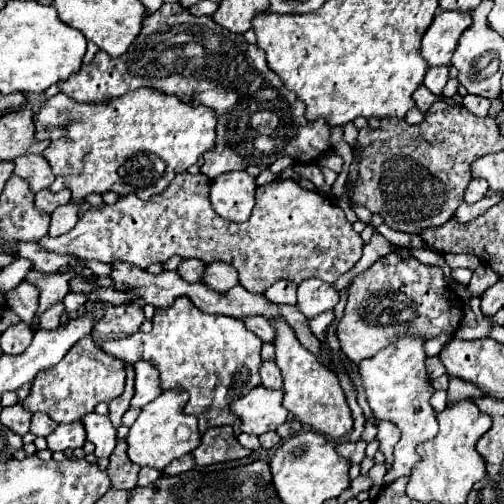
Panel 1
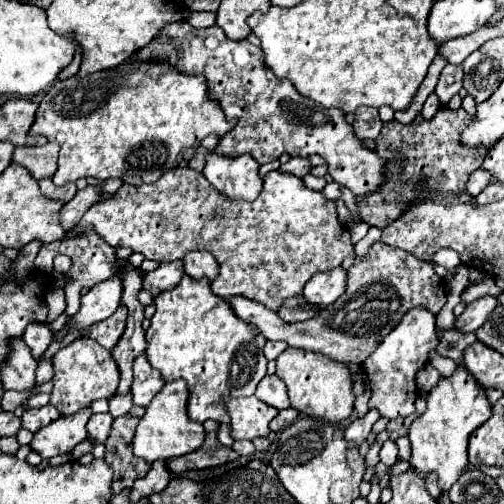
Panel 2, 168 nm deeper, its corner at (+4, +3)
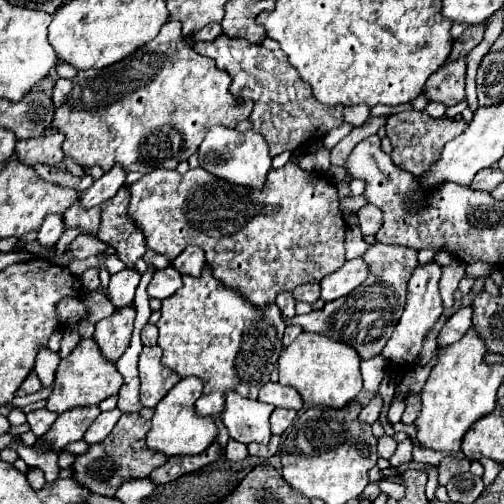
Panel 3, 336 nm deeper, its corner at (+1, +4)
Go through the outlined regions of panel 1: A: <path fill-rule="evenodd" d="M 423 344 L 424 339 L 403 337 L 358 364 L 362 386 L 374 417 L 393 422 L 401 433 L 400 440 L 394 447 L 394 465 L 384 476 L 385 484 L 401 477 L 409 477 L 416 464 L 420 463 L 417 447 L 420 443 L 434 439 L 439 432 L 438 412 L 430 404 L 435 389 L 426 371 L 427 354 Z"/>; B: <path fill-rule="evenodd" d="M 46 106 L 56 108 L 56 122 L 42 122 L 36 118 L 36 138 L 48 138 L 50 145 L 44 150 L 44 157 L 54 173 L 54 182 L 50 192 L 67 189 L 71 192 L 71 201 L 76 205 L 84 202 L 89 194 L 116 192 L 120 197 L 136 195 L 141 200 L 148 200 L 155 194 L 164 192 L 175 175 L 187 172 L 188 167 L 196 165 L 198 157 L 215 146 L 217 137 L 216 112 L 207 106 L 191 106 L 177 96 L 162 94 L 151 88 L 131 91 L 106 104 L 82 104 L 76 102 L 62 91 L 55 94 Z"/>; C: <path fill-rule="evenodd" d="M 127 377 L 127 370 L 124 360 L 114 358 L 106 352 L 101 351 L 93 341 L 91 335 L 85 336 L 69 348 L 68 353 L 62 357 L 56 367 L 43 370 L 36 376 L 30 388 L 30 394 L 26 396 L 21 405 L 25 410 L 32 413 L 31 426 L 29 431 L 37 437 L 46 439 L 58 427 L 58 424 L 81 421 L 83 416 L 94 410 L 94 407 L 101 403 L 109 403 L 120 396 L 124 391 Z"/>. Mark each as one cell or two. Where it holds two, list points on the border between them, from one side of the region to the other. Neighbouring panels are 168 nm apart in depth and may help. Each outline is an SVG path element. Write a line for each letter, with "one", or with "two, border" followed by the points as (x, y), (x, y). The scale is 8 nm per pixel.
A: one
B: one
C: two, border (32, 414), (42, 411), (47, 413), (57, 424)

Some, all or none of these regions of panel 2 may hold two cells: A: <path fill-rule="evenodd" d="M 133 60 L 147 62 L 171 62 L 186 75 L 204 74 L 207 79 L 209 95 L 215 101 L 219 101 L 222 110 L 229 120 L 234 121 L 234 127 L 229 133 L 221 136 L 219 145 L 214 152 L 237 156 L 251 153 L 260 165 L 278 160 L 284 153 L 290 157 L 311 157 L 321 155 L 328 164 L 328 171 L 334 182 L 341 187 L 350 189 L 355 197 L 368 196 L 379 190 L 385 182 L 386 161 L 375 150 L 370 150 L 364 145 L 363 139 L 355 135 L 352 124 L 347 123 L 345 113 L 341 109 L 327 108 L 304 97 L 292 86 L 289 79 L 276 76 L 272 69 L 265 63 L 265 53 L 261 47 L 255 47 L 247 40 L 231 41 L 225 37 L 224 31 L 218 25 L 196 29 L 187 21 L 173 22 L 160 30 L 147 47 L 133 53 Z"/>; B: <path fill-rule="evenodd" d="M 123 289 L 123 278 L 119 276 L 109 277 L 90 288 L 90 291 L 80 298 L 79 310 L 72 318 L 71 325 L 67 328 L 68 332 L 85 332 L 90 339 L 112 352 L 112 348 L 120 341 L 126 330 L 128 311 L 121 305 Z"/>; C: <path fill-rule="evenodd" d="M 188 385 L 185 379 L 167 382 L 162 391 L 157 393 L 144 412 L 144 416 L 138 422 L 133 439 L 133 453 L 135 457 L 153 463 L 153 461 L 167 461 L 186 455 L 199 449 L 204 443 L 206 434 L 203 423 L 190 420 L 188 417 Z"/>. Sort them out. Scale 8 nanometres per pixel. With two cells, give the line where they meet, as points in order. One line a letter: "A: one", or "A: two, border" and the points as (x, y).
A: one
B: two, border (120, 303), (119, 307), (109, 316), (94, 323), (87, 333)
C: one

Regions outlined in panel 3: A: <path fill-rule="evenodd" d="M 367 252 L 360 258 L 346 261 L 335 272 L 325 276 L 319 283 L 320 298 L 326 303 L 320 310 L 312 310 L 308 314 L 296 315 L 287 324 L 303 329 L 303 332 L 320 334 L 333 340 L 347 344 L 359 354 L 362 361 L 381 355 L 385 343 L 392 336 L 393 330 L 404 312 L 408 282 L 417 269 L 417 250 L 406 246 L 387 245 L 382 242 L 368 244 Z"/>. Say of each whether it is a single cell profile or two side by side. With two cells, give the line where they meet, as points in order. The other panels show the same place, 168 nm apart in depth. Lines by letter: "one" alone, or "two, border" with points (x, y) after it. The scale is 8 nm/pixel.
A: two, border (361, 257), (368, 268), (366, 277), (345, 295), (325, 302)

